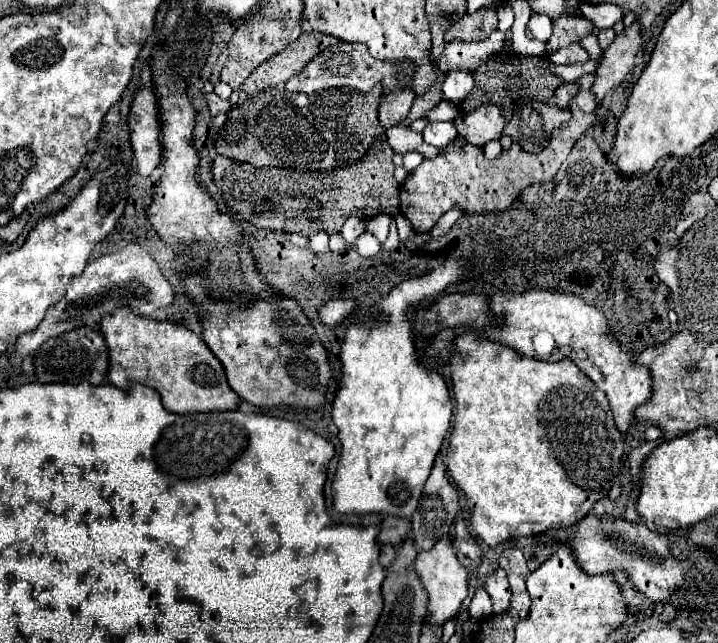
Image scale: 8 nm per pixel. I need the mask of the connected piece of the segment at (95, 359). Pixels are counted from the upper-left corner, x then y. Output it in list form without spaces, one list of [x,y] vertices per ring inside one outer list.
[[[76,327],[54,339],[48,339],[32,355],[38,383],[82,383],[102,385],[108,371],[108,349],[104,339],[92,327]]]

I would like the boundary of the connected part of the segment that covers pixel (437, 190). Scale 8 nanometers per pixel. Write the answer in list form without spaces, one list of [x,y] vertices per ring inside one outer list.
[[[582,75],[574,83],[578,85],[578,93],[568,103],[572,119],[552,131],[552,139],[548,147],[536,155],[526,153],[518,143],[512,143],[508,151],[502,151],[496,159],[488,161],[482,153],[482,147],[476,145],[456,145],[454,141],[440,149],[436,159],[424,159],[414,171],[408,173],[406,181],[400,187],[400,211],[410,219],[412,229],[416,233],[426,233],[432,225],[452,207],[462,209],[466,215],[488,213],[488,211],[506,211],[518,195],[534,185],[544,183],[556,177],[562,161],[570,155],[574,143],[584,135],[584,131],[596,123],[600,123],[596,109],[600,107],[598,99],[590,91],[596,75]]]

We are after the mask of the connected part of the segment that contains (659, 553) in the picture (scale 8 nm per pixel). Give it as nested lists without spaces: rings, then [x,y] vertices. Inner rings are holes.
[[[588,515],[580,523],[576,523],[574,527],[566,529],[566,531],[550,531],[550,533],[544,533],[540,537],[542,539],[558,537],[562,543],[568,543],[572,547],[572,551],[576,551],[576,559],[580,559],[580,565],[584,567],[584,571],[588,571],[588,575],[598,575],[598,573],[604,573],[604,571],[626,571],[628,577],[638,587],[638,591],[642,595],[650,597],[650,601],[666,601],[666,599],[670,599],[672,591],[682,587],[684,581],[688,581],[688,575],[696,573],[696,569],[692,569],[690,563],[674,559],[670,555],[666,537],[662,533],[650,531],[646,527],[646,523],[628,523],[624,519],[604,519],[604,521],[600,521],[600,517],[596,517],[596,515]]]

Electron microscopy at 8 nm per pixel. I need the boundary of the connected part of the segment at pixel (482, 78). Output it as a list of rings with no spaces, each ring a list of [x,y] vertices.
[[[496,53],[488,61],[484,61],[476,71],[474,71],[474,89],[472,93],[460,103],[464,111],[474,111],[476,107],[484,103],[496,103],[506,119],[512,115],[512,109],[526,101],[526,97],[532,99],[552,99],[554,91],[562,85],[562,79],[554,75],[548,67],[548,61],[542,57],[522,57],[516,53]]]

